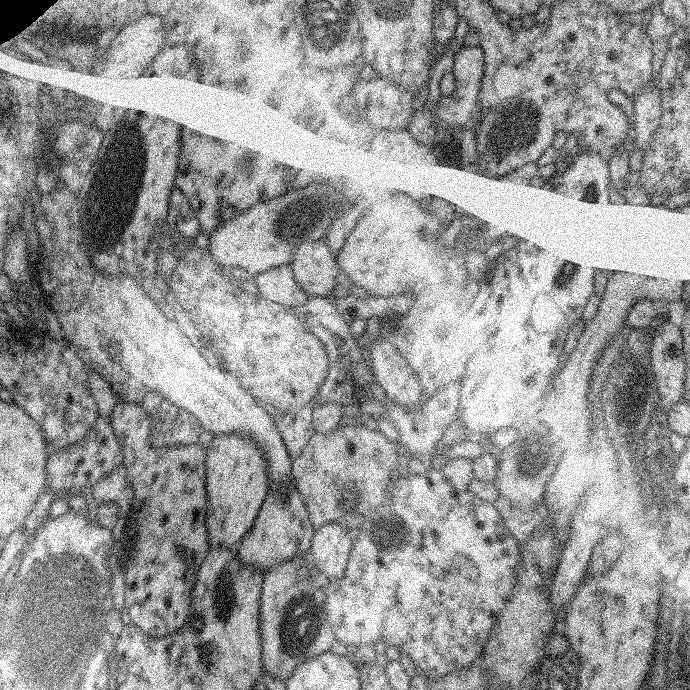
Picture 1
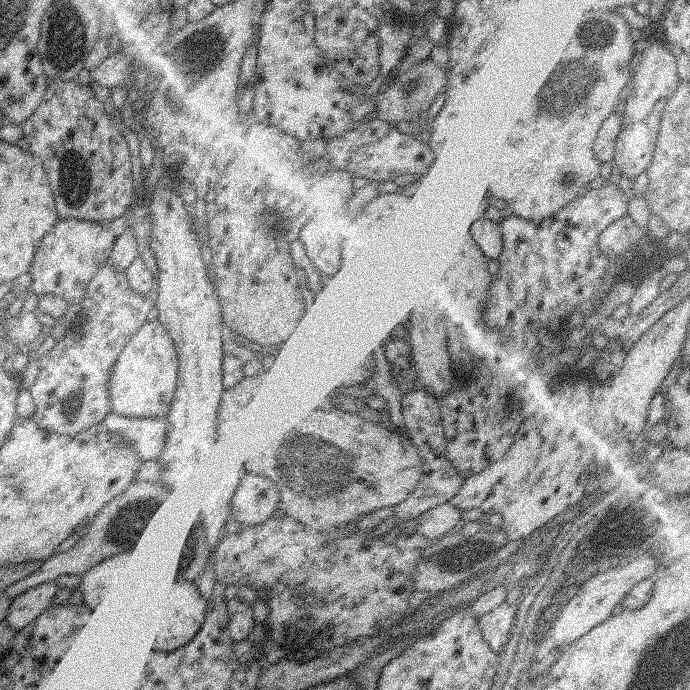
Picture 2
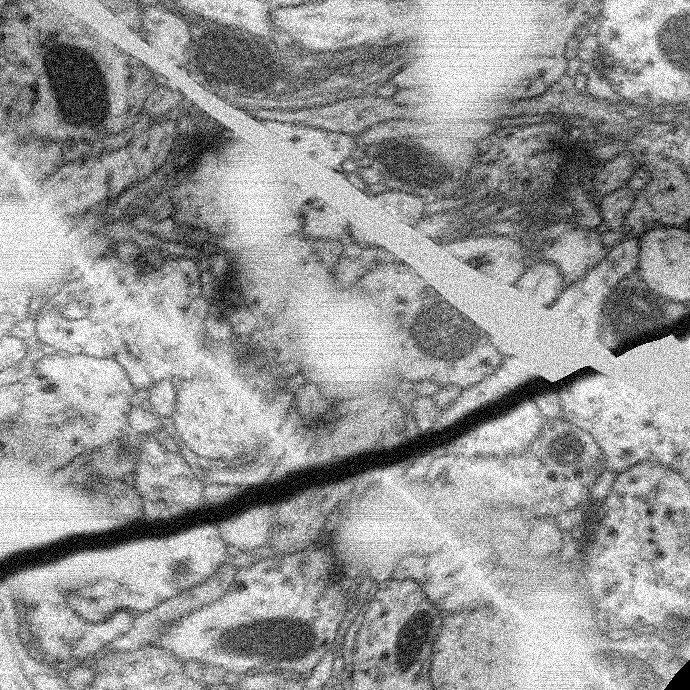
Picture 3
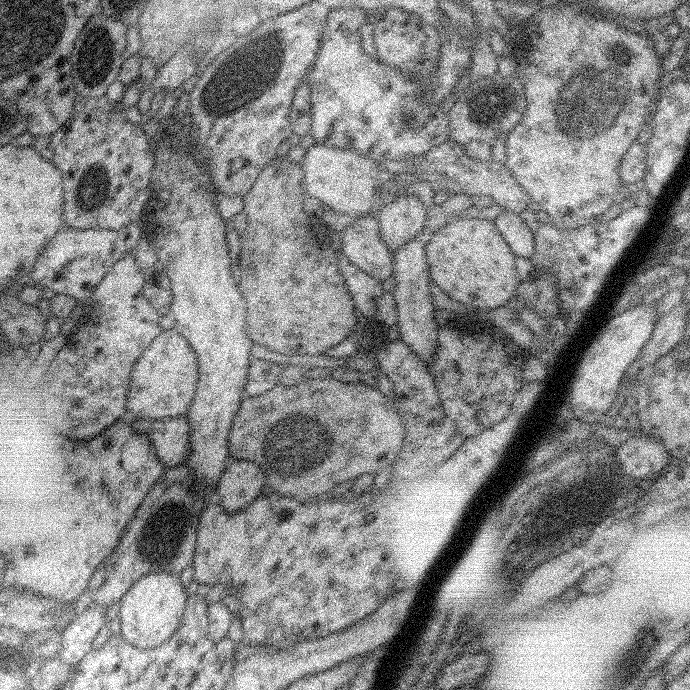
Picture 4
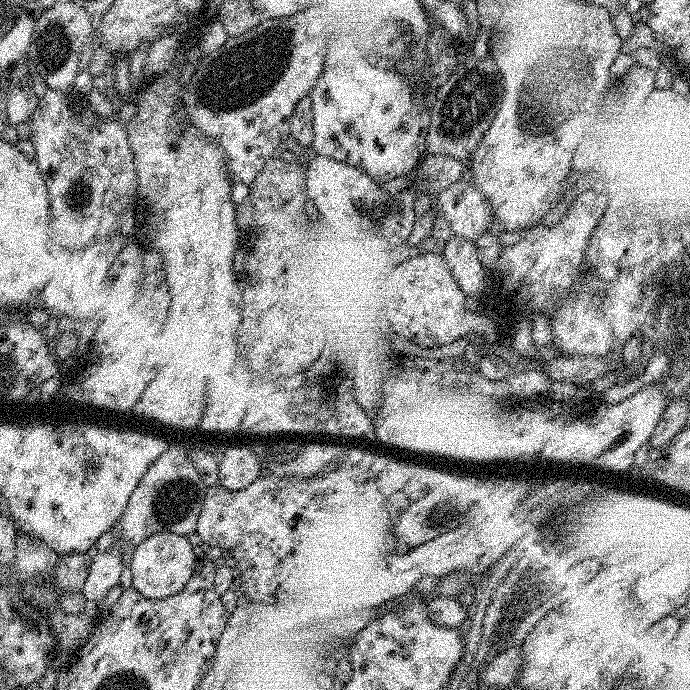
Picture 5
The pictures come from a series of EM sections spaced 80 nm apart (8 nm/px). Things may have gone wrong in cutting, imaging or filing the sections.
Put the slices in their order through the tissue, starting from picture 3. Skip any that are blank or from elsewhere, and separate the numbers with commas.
3, 2, 4, 5, 1

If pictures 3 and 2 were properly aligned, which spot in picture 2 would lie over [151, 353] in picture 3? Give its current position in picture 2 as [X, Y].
[524, 260]

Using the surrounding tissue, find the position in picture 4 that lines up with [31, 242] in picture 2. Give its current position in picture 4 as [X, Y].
[40, 245]

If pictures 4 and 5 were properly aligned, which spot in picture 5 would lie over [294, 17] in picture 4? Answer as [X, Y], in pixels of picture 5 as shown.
[296, 22]

